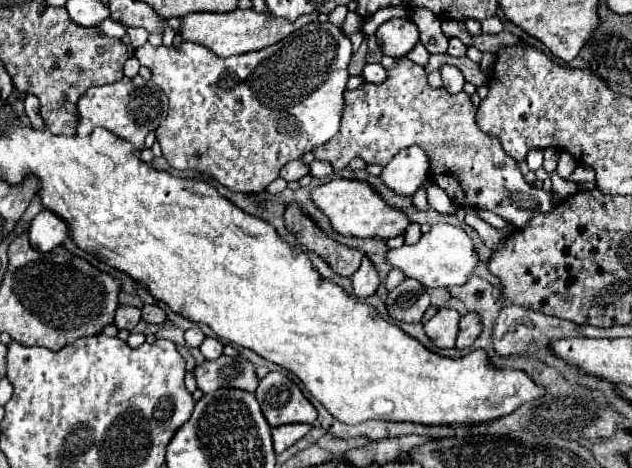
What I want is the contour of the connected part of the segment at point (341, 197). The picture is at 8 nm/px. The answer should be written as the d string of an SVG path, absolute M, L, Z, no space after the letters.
M334 178L324 186L314 188L312 192L314 204L324 210L330 218L332 228L344 236L360 236L360 238L394 238L408 230L412 220L408 214L384 200L380 192L376 192L366 180L344 180Z

